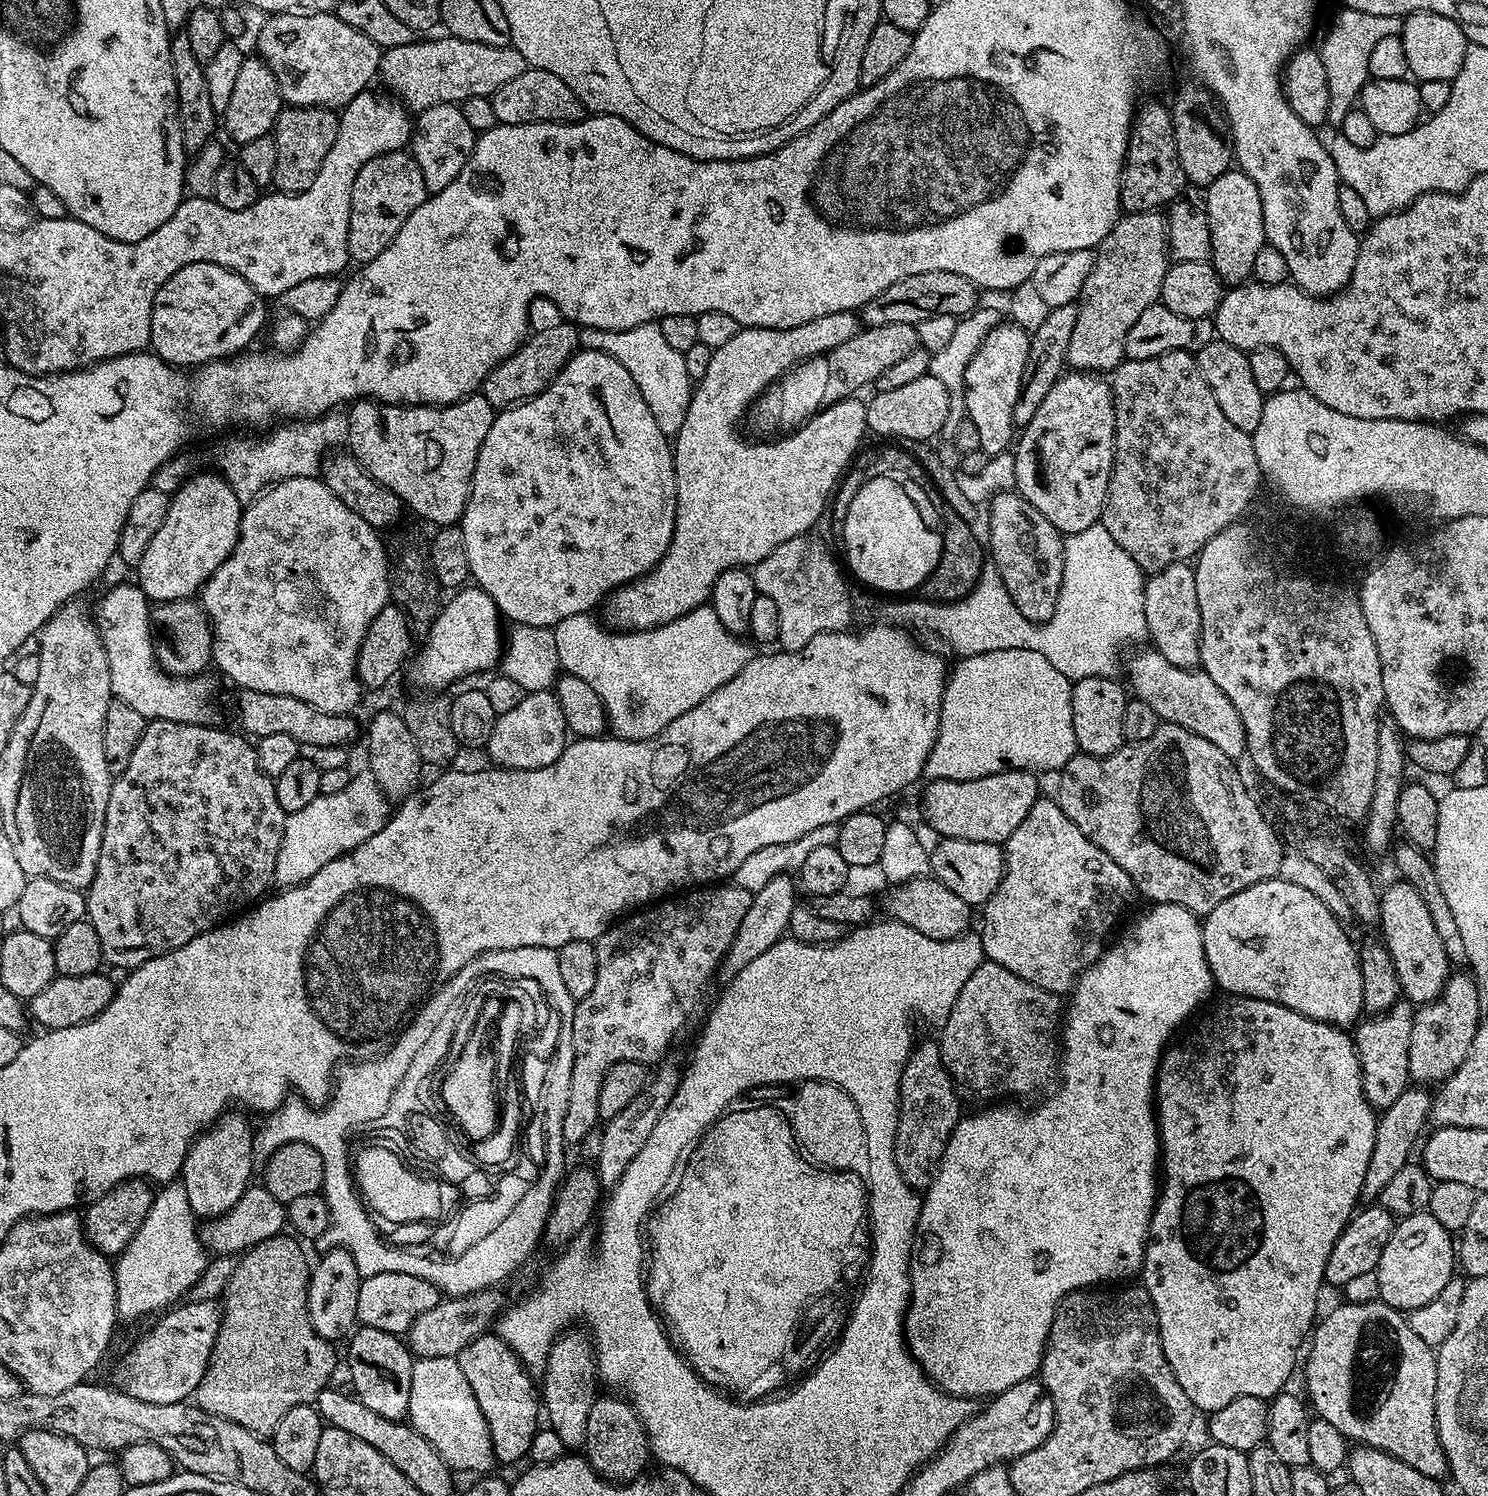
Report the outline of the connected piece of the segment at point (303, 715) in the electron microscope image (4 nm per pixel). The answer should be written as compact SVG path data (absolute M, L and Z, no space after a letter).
M244 690L239 695L240 697L236 700L236 708L240 711L241 726L239 727L249 737L290 734L290 738L294 738L297 744L313 749L318 746L338 746L339 744L348 746L356 736L355 715L326 714L302 702L302 698L294 698L290 694L266 694Z

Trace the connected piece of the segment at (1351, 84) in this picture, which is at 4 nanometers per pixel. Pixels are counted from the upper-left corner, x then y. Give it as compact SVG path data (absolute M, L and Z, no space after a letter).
M1341 7L1340 13L1332 20L1324 41L1318 44L1318 51L1322 58L1322 66L1326 66L1326 82L1330 85L1330 110L1328 124L1338 126L1342 118L1346 118L1348 111L1359 101L1360 91L1370 79L1370 54L1382 38L1399 36L1404 28L1404 21L1398 16L1386 14L1362 14L1362 10Z

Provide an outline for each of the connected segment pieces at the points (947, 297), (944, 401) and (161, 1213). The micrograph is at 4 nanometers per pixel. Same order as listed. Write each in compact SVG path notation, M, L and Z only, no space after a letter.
M923 272L910 278L902 278L894 282L894 286L886 286L882 294L870 298L862 309L862 320L869 328L886 326L894 322L903 324L920 324L926 318L938 314L950 314L963 318L973 311L978 304L978 289L966 278L953 272Z
M926 375L909 382L906 386L885 392L876 392L873 400L867 401L869 433L877 432L880 436L901 436L904 442L912 440L931 441L944 428L948 416L952 412L950 396L946 386L938 382L938 378Z
M178 1180L161 1185L153 1200L149 1214L143 1219L137 1234L117 1256L113 1272L116 1286L116 1308L119 1317L140 1318L144 1314L162 1312L181 1301L183 1296L204 1274L208 1252L199 1236L198 1218L194 1215L184 1184Z

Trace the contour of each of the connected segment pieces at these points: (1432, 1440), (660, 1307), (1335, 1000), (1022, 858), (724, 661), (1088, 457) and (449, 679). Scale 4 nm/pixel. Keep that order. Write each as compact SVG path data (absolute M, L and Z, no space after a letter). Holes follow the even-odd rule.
M1379 1298L1364 1300L1361 1304L1344 1302L1338 1306L1338 1310L1335 1310L1334 1314L1321 1319L1319 1323L1315 1325L1314 1331L1310 1336L1310 1347L1307 1349L1307 1352L1308 1357L1306 1357L1305 1360L1303 1357L1302 1360L1302 1372L1304 1368L1302 1384L1306 1390L1308 1387L1308 1392L1306 1391L1307 1399L1310 1401L1315 1415L1319 1417L1319 1419L1330 1422L1330 1426L1336 1426L1340 1433L1344 1435L1345 1440L1355 1442L1360 1446L1377 1448L1383 1452L1389 1452L1394 1458L1406 1462L1406 1466L1414 1466L1414 1470L1418 1470L1430 1478L1440 1480L1449 1475L1448 1459L1440 1445L1438 1426L1436 1425L1436 1387L1438 1386L1436 1352L1430 1346L1426 1346L1426 1342L1422 1342L1422 1338L1418 1338L1418 1334L1414 1334L1414 1330L1410 1330L1405 1313L1401 1312L1399 1308L1391 1308Z
M796 1076L796 1080L764 1080L764 1084L748 1084L748 1088L736 1092L736 1096L732 1096L732 1100L728 1100L728 1104L724 1104L724 1108L720 1108L720 1112L716 1112L716 1116L712 1116L712 1120L708 1120L708 1124L704 1124L704 1128L700 1128L700 1132L696 1132L696 1136L692 1136L692 1140L688 1140L688 1144L684 1144L684 1148L680 1148L680 1157L688 1159L672 1160L672 1168L668 1168L668 1176L664 1176L664 1184L660 1184L660 1192L656 1192L656 1196L652 1196L652 1204L648 1204L648 1208L644 1208L644 1216L640 1216L642 1232L658 1230L660 1234L659 1238L654 1240L650 1244L650 1248L646 1250L646 1258L640 1258L641 1287L646 1292L642 1305L647 1306L648 1313L654 1314L658 1318L658 1322L663 1326L666 1338L670 1342L670 1348L699 1374L701 1380L709 1388L715 1388L734 1398L738 1406L759 1408L762 1406L762 1400L772 1397L793 1398L803 1383L807 1383L817 1376L820 1363L834 1357L835 1351L840 1351L840 1344L843 1343L844 1336L848 1333L848 1324L844 1324L844 1316L848 1316L848 1312L852 1312L852 1292L856 1292L856 1284L860 1284L860 1280L864 1280L864 1260L868 1260L868 1252L864 1252L866 1246L864 1245L864 1220L866 1219L864 1217L864 1184L860 1184L858 1173L860 1173L860 1168L872 1168L868 1128L864 1128L864 1112L860 1112L860 1104L856 1100L856 1096L852 1096L852 1092L848 1092L848 1088L844 1088L844 1084L840 1084L840 1080L828 1080L828 1076Z
M1279 878L1263 880L1254 886L1246 886L1246 890L1238 890L1238 894L1230 894L1230 898L1226 898L1226 902L1214 906L1214 910L1210 910L1208 915L1203 917L1202 927L1204 929L1204 957L1208 963L1208 969L1215 987L1219 991L1221 988L1222 991L1228 992L1224 994L1249 996L1250 998L1281 1004L1306 1018L1335 1024L1337 1028L1347 1029L1361 1019L1364 1003L1362 1002L1362 970L1360 969L1360 954L1357 945L1354 940L1352 944L1351 938L1344 933L1345 925L1336 919L1335 914L1326 906L1326 902L1322 902L1322 898L1310 894L1310 890L1305 890L1302 886L1294 886L1294 882L1286 882Z
M1052 798L1037 800L1035 806L1030 810L1030 814L1026 814L1022 826L1018 826L1018 830L1014 830L1014 834L1010 834L1010 838L1004 841L1002 847L1004 850L1004 877L996 893L982 905L984 924L988 929L985 932L981 931L979 938L984 947L985 957L993 960L998 966L1006 966L1006 970L1018 974L1018 978L1022 978L1042 990L1057 994L1071 993L1076 986L1076 979L1084 973L1084 969L1089 968L1104 953L1106 941L1113 935L1112 927L1119 922L1120 915L1127 910L1128 903L1131 902L1132 896L1134 897L1130 874L1126 874L1126 870L1122 870L1122 866L1118 866L1118 862L1114 862L1114 858L1110 858L1101 848L1094 846L1094 842L1090 842L1086 838L1086 834L1082 834L1082 830L1078 830L1078 826L1074 826L1074 822L1070 822L1070 818L1066 818L1059 803Z
M711 606L695 608L690 614L657 628L639 630L613 630L594 617L583 612L562 618L562 622L552 629L554 642L558 646L561 669L582 678L592 687L604 707L607 727L611 731L613 728L616 731L613 733L622 740L654 738L666 730L674 718L682 718L686 710L698 706L706 697L714 694L718 686L730 682L742 670L742 666L752 661L754 655L753 645L737 633L726 630Z
M1069 371L1046 394L1042 406L1038 406L1034 418L1023 425L1014 444L1016 461L1011 468L1016 475L1015 491L1023 496L1046 522L1050 522L1061 534L1079 537L1090 526L1101 523L1104 503L1112 477L1112 463L1116 449L1116 419L1112 401L1111 383L1103 375L1090 372Z
M465 586L453 591L443 601L428 631L426 644L415 653L411 661L413 676L424 686L434 690L448 690L455 680L464 680L471 672L495 669L502 655L502 617L496 608L494 598L479 586ZM420 652L420 653L419 653ZM416 660L416 661L415 661Z

